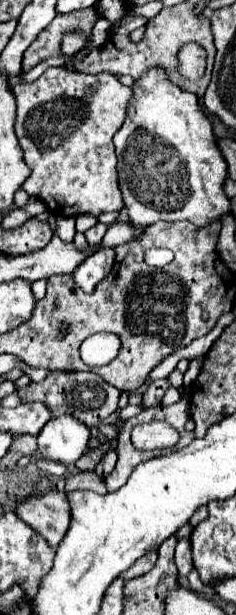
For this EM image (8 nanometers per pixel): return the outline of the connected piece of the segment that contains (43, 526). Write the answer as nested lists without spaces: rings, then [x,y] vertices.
[[[51,491],[43,497],[29,497],[17,503],[17,515],[35,531],[39,531],[51,547],[57,547],[69,529],[71,509],[67,491]]]

